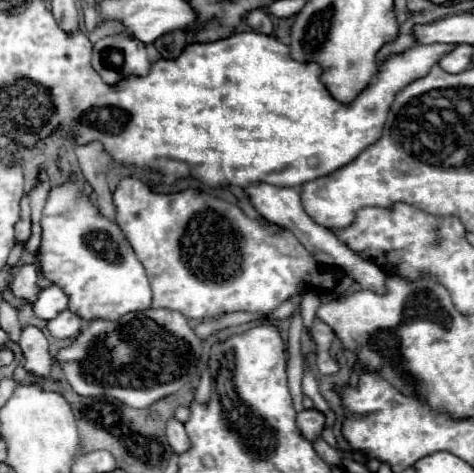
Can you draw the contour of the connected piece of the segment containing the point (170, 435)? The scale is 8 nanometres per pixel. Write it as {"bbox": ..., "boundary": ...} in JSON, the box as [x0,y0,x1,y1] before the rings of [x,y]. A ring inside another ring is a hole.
{"bbox":[167,417,189,453],"boundary":[[[171,417],[167,421],[167,439],[175,453],[183,453],[189,449],[189,437],[185,433],[185,425],[181,421],[177,421],[175,417]]]}

